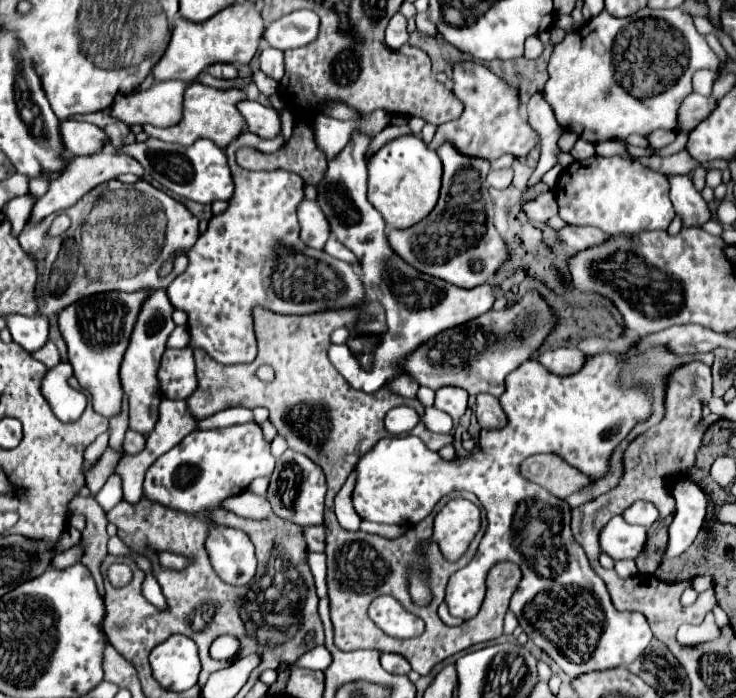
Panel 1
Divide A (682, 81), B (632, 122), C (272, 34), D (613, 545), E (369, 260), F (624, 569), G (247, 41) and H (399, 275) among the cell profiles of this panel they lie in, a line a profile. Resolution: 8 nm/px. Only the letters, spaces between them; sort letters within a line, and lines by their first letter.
A B
C
D
E H
F
G

